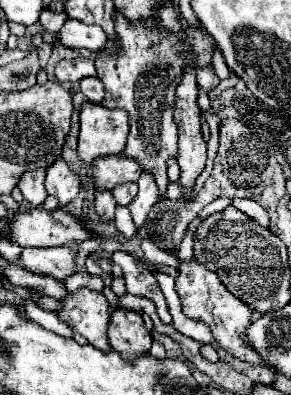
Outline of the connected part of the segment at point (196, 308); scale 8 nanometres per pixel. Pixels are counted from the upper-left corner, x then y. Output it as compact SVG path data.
M191 260L189 264L181 262L179 268L179 278L175 282L177 294L181 298L181 310L185 316L205 322L213 334L213 338L233 356L251 362L255 366L263 366L263 360L259 360L259 356L255 356L255 352L251 352L251 348L247 348L243 344L243 332L247 330L247 324L251 322L251 308L241 302L239 298L235 298L217 278L215 272L209 272L207 268L203 268L203 264L199 264L197 260Z

